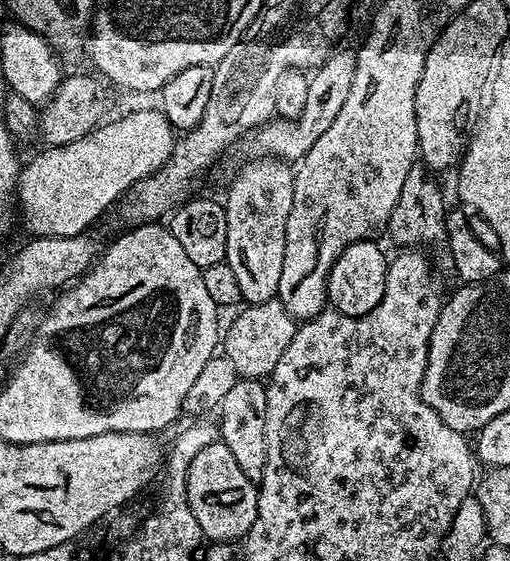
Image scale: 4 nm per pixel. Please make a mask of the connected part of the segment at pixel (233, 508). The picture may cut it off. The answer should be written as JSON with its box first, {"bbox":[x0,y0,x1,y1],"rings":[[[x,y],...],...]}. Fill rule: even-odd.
{"bbox":[187,439,259,542],"rings":[[[220,439],[209,443],[189,463],[187,472],[187,498],[189,507],[193,507],[193,515],[201,527],[204,538],[208,542],[238,542],[246,538],[253,527],[253,519],[257,519],[257,499],[259,491],[253,482],[241,472],[237,459],[225,447]]]}

